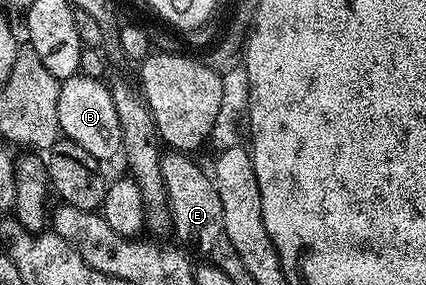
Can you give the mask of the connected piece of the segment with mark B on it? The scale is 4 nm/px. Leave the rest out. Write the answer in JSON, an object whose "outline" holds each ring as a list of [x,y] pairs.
{"outline":[[[74,75],[60,81],[58,90],[58,126],[63,139],[73,140],[86,154],[107,162],[111,156],[119,157],[122,149],[122,126],[118,126],[118,114],[114,110],[114,98],[104,80]]]}

